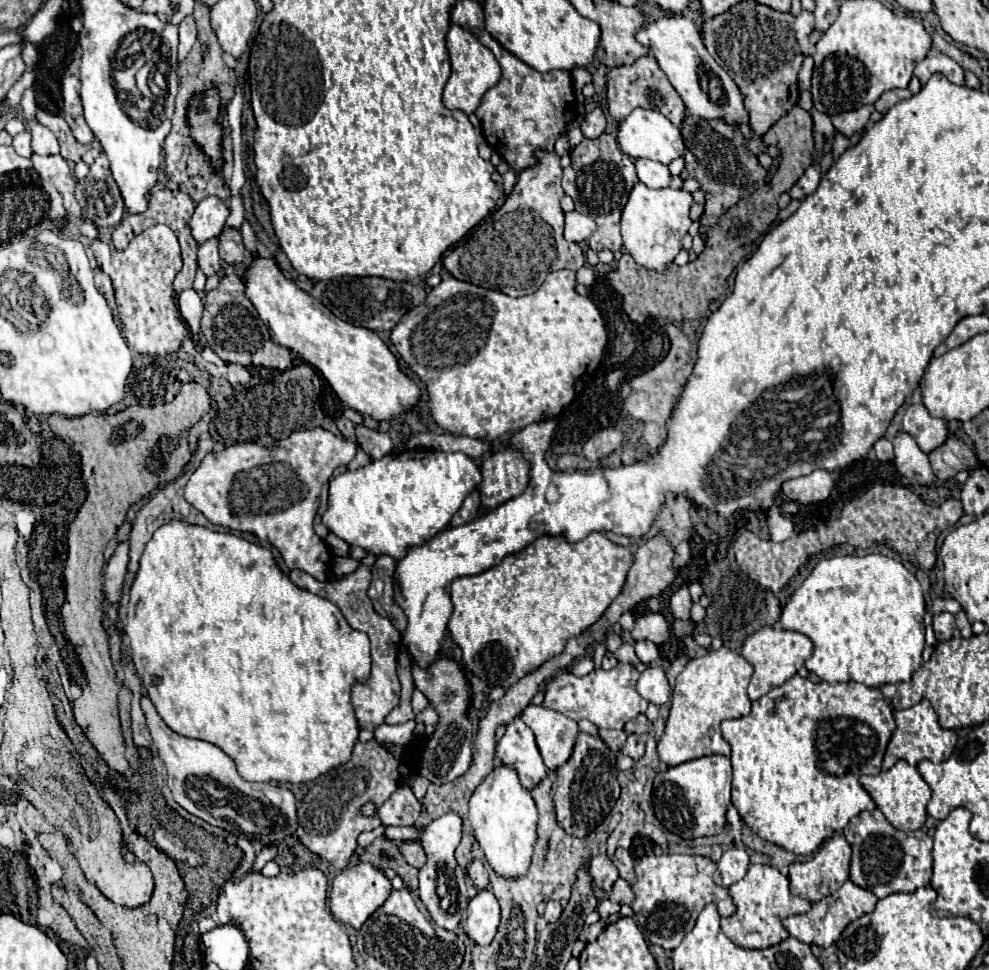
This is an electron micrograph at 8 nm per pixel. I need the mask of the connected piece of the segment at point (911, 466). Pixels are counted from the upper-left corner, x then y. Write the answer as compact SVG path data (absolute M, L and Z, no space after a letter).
M900 432L894 438L894 456L896 456L894 458L896 470L902 476L914 480L920 486L932 486L936 482L928 456L918 448L918 444L910 434Z

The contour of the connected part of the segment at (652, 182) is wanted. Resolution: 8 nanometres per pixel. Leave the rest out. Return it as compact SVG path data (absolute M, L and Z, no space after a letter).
M638 158L636 160L636 172L638 172L640 182L646 184L648 188L668 188L670 180L672 180L668 166L654 162L654 160Z

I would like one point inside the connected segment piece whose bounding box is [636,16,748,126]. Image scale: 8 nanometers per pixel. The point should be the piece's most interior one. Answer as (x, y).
(707, 91)

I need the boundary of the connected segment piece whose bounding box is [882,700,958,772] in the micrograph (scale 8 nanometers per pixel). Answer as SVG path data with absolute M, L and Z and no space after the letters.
M928 700L918 702L912 708L906 710L896 710L894 712L894 720L896 720L896 730L888 742L886 754L884 754L884 762L882 762L882 770L890 770L898 760L906 760L908 764L916 766L920 760L930 760L930 762L942 762L944 758L948 758L956 746L956 732L954 730L942 730L938 726L938 716L932 710Z

